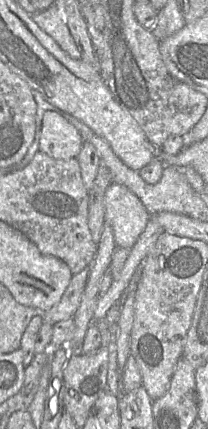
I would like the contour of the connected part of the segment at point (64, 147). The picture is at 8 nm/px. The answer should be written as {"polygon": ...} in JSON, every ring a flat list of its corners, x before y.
{"polygon":[[56,111,44,113,39,142,39,151,54,159,76,158,83,139,75,126]]}

